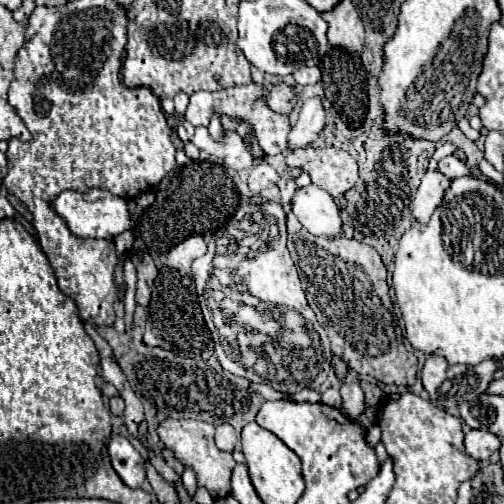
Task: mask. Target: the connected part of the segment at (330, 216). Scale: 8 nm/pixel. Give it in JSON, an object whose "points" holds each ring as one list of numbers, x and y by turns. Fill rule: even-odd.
{"points":[[315,185,297,189,291,209,311,235,329,239,343,235,341,209,325,189]]}

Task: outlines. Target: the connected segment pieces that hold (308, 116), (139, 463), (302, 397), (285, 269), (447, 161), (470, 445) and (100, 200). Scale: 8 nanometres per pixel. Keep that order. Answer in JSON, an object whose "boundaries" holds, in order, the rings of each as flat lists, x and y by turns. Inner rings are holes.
{"boundaries":[[[311,97,303,103,297,123,289,133,289,149,297,149,313,143,325,125,325,107,321,97]],[[113,435,109,443,109,457,113,469,119,473,125,485,129,487,141,487,145,481,145,461,135,451,135,447,129,443,123,435]],[[303,389,301,393,293,393,293,395,289,395,289,399,293,399,293,401,309,401,309,403,319,403,319,401,321,401,321,395,319,395,317,391]],[[265,201,259,205,251,203,239,207,233,219,207,239,207,253,193,261,193,281,197,285,197,295,215,297,217,273,233,271,235,281,241,281,245,287,249,287,251,295,259,297,263,303,285,305,289,309,299,311,307,321,315,323,315,315,307,305,297,267,285,243,287,243,287,227,281,203],[253,225,257,225,257,229,253,229]],[[447,155,439,161,439,171,443,175,447,175,449,179,461,177,461,175,469,175,469,169,465,163,461,163,461,159,457,159,455,155]],[[471,429,465,435,465,451,483,465,489,463,489,457,495,451,499,451,499,447,501,447,501,439,497,439,497,435,493,435,491,431]],[[91,189,87,193,79,191,63,191,55,201,53,201,55,211,67,221,69,229,77,237,95,237,95,229,99,229,99,237,103,239,115,239,123,229,133,229,135,227,135,215,129,209,127,199,121,199,113,195,107,189]]]}

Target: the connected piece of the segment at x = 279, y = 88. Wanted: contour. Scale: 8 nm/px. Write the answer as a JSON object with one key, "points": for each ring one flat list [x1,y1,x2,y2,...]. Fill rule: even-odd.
{"points":[[279,83,275,87,271,87,271,93,269,93,269,99,267,103,271,105,273,111,279,111,279,113,289,113,291,107,293,107,293,99,295,99,295,93,291,87,287,87,285,83]]}

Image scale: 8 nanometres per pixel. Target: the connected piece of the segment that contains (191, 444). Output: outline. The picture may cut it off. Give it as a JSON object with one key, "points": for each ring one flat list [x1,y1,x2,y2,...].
{"points":[[167,419,159,425,157,431,159,431,159,437,165,443,165,447,175,451,175,457,179,457,185,465,195,469,197,483,201,487,205,487,211,493,211,497,221,499,221,497,227,497,231,493,231,471,235,467,235,461,233,461,231,453,217,449,217,445,213,441,215,425,201,423,201,421,195,421,195,419,185,419,185,421]]}

